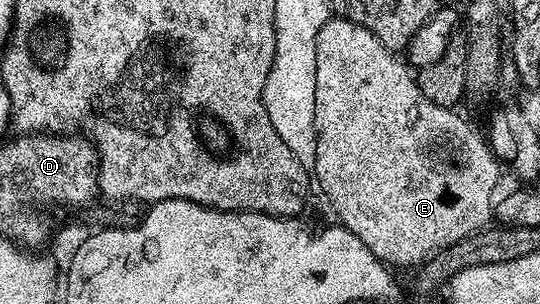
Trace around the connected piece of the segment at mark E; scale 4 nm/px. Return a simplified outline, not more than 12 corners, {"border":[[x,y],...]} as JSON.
{"border":[[365,27],[317,35],[313,177],[379,261],[492,224],[501,161]]}

